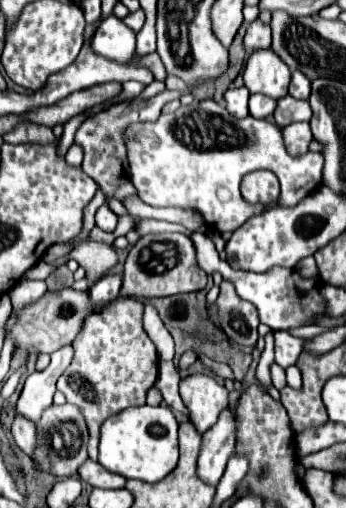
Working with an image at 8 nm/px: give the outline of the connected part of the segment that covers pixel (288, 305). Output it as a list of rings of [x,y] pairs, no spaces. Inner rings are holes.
[[[194,232],[190,238],[192,238],[194,248],[196,248],[198,266],[208,276],[212,276],[214,272],[220,272],[222,278],[236,288],[236,294],[242,300],[256,306],[256,310],[260,314],[260,322],[270,326],[270,330],[288,330],[288,328],[304,326],[304,324],[310,324],[316,314],[324,314],[324,302],[320,298],[316,280],[306,280],[296,270],[286,270],[286,268],[270,268],[268,272],[262,272],[262,274],[246,272],[246,270],[234,270],[226,260],[222,260],[218,256],[214,242],[206,234]]]

